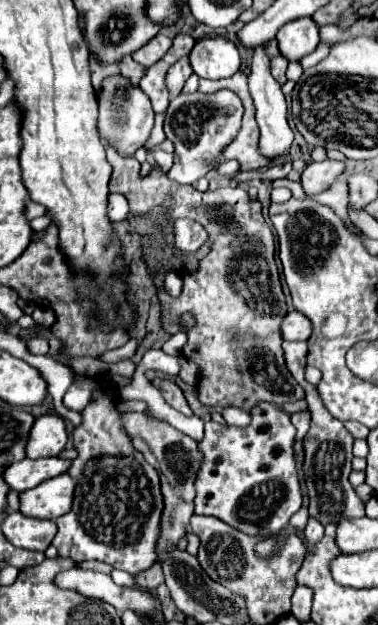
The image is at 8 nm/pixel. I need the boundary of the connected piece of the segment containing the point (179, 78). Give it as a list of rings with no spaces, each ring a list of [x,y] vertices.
[[[184,56],[184,58],[180,58],[180,60],[168,70],[168,74],[166,74],[166,86],[168,86],[170,94],[172,94],[172,98],[176,98],[176,96],[182,92],[186,80],[188,80],[190,76],[192,76],[192,68],[190,68],[190,64],[188,64],[188,56]]]

